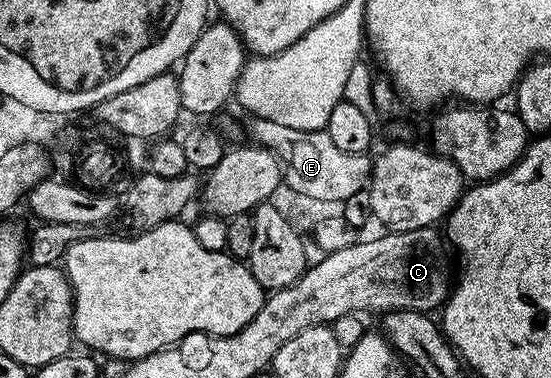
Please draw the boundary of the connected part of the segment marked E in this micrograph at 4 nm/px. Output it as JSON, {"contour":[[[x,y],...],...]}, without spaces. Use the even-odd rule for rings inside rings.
{"contour":[[[250,117],[247,122],[247,134],[254,143],[277,157],[281,162],[283,182],[297,194],[310,198],[313,202],[334,202],[340,204],[347,196],[355,196],[355,192],[366,189],[373,172],[373,162],[369,154],[352,154],[343,152],[327,136],[323,130],[300,130],[286,128],[283,124],[275,124],[275,120]]]}

